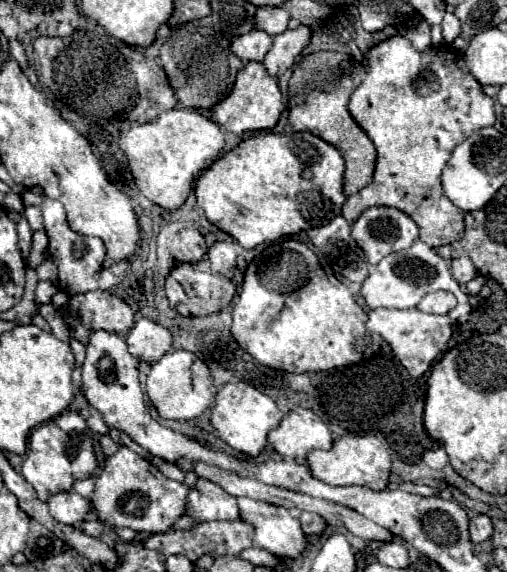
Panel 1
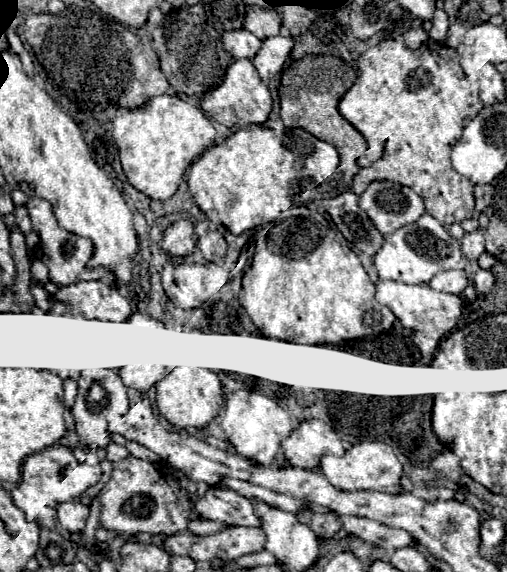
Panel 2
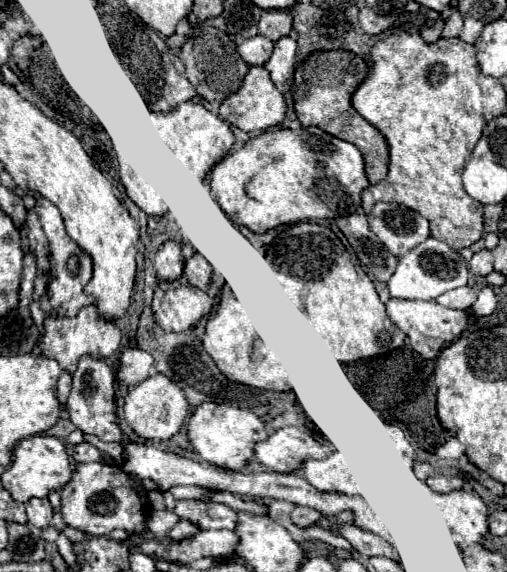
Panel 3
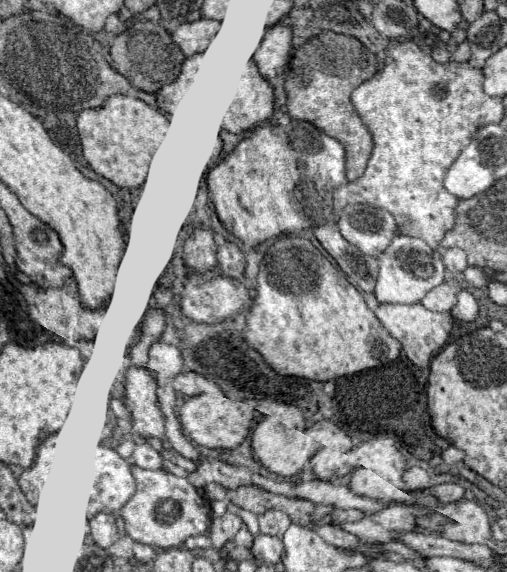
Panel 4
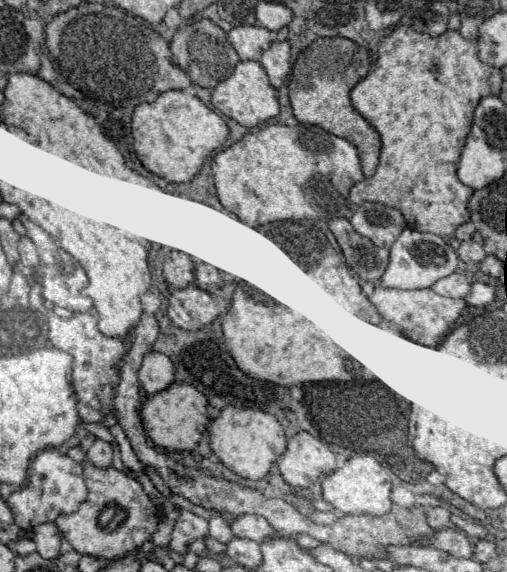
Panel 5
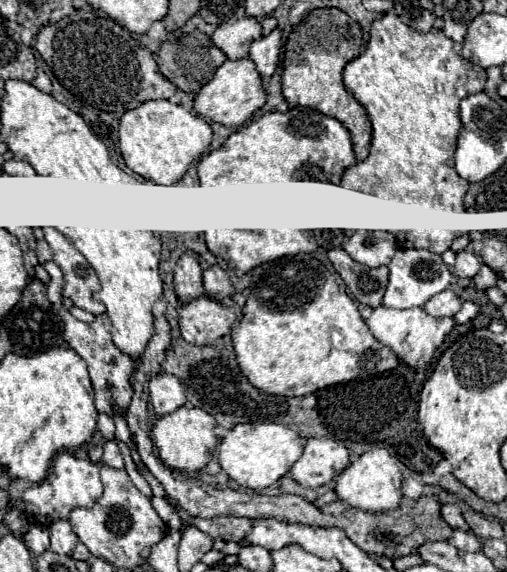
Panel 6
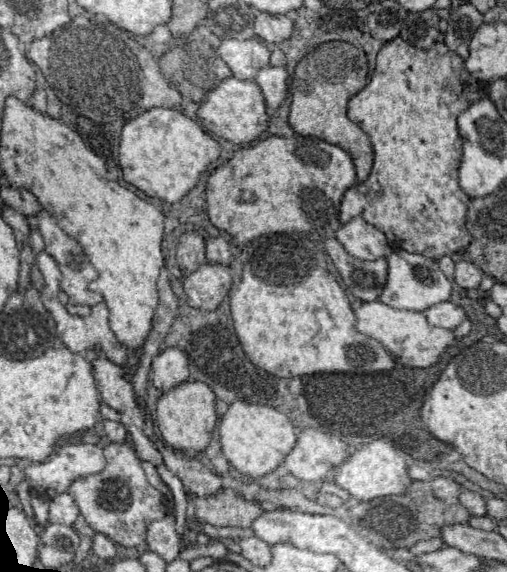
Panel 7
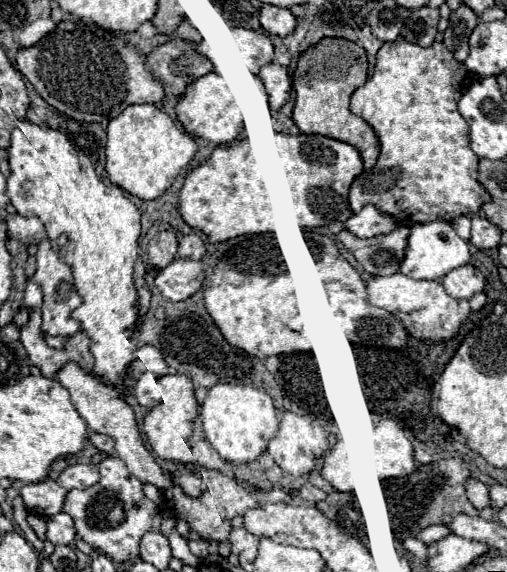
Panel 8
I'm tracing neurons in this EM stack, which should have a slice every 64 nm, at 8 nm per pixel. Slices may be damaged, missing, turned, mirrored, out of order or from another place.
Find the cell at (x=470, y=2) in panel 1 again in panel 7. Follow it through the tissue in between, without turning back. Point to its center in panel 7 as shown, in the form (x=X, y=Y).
(x=464, y=22)

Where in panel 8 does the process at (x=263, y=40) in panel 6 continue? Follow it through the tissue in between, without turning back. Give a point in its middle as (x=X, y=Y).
(x=278, y=84)

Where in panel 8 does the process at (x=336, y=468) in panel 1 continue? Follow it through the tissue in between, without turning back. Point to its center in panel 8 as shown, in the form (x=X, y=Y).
(x=385, y=453)

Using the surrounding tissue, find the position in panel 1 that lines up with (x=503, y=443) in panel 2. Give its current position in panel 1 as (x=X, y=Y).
(x=494, y=442)

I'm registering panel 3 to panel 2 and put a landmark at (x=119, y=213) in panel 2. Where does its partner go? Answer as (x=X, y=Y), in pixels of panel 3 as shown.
(x=120, y=226)

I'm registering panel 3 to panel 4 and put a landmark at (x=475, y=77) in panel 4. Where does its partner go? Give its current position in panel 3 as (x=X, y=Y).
(x=468, y=54)

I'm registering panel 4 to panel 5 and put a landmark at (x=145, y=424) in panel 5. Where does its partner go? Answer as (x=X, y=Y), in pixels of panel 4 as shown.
(x=187, y=428)

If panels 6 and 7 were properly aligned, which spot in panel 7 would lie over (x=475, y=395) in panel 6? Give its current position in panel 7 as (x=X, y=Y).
(x=482, y=399)

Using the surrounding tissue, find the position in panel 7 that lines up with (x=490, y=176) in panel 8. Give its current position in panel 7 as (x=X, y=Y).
(x=479, y=213)

